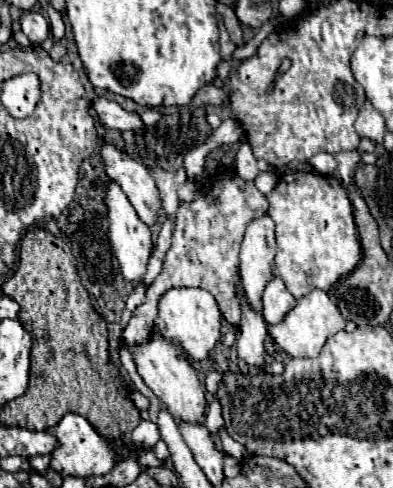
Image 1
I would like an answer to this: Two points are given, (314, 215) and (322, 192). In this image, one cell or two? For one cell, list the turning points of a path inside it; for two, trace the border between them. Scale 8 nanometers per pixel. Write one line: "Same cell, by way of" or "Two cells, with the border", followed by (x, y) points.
Same cell, by way of (319, 209)

